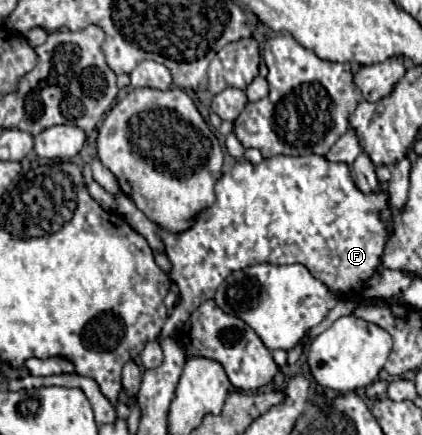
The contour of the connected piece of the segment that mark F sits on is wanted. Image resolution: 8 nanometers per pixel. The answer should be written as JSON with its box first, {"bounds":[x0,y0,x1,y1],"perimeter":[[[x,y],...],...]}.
{"bounds":[157,155,387,327],"perimeter":[[[277,155],[253,165],[245,159],[237,161],[231,171],[223,173],[215,183],[217,201],[205,207],[193,217],[193,225],[187,231],[171,233],[157,227],[157,235],[163,241],[165,253],[171,261],[169,277],[177,285],[181,303],[175,307],[167,325],[183,327],[189,315],[207,299],[215,297],[217,287],[237,269],[245,269],[253,263],[301,263],[309,273],[323,281],[331,291],[351,295],[359,281],[369,279],[381,265],[383,247],[387,241],[387,223],[379,221],[379,211],[385,207],[385,193],[365,195],[357,189],[345,163],[331,163],[319,155],[289,157]]]}

